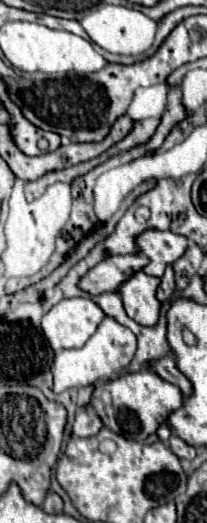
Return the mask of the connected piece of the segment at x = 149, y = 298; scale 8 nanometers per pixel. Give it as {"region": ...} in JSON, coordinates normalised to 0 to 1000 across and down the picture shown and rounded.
{"region":[[[657,518],[618,537],[570,549],[599,591],[628,610],[676,621],[734,621],[763,614],[773,576],[754,572],[754,553],[773,545],[763,530]]]}

